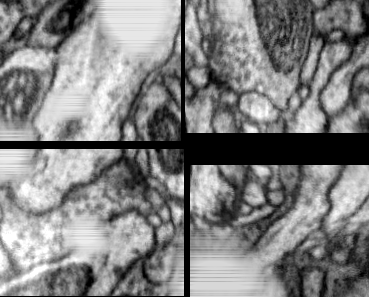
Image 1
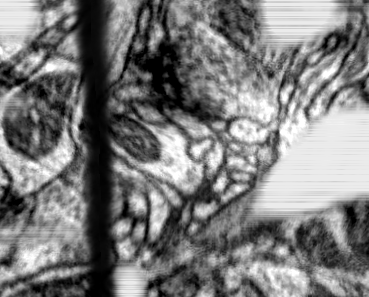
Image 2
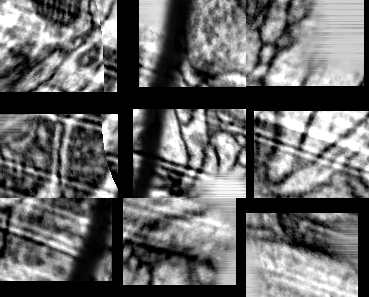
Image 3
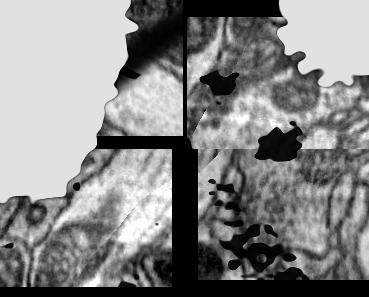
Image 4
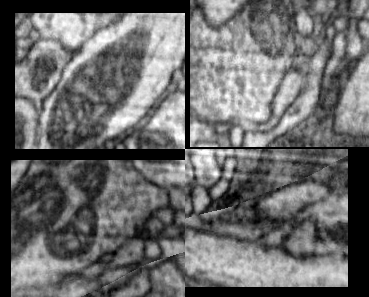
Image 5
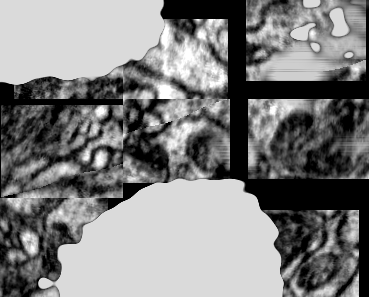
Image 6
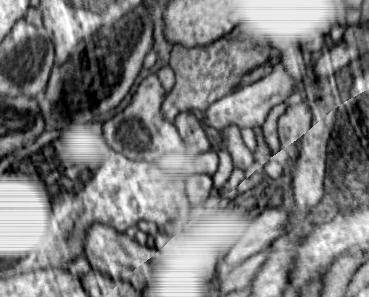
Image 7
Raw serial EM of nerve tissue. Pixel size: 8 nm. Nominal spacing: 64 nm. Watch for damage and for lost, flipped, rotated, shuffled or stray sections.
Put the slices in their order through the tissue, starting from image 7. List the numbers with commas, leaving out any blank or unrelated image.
7, 6, 5, 4, 3, 2, 1

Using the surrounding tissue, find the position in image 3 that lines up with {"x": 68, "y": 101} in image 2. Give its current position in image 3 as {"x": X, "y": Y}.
{"x": 53, "y": 145}

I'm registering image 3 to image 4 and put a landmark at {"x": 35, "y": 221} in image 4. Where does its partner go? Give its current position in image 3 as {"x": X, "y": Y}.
{"x": 80, "y": 71}

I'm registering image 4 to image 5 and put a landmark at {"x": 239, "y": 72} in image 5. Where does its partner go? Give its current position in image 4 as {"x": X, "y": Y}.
{"x": 289, "y": 195}

